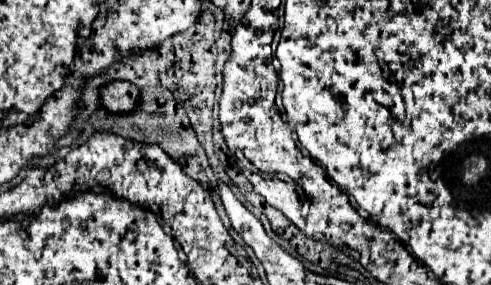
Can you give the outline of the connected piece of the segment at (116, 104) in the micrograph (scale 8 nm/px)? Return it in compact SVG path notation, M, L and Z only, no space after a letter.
M111 82L99 90L101 104L109 112L131 112L137 104L139 90L131 82Z

